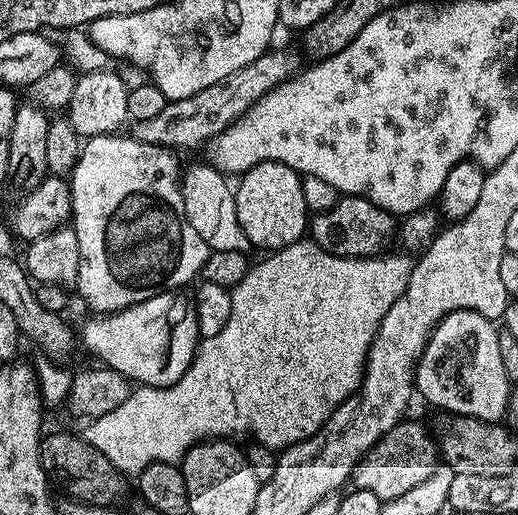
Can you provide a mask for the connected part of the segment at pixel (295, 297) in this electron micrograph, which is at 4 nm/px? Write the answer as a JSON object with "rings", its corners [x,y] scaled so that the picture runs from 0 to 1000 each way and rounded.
{"rings":[[[593,462],[579,466],[573,474],[560,474],[525,487],[517,495],[523,497],[517,505],[508,505],[502,513],[486,511],[477,522],[473,540],[465,548],[458,548],[454,559],[444,561],[446,600],[442,602],[442,625],[434,625],[434,635],[423,647],[386,658],[384,674],[376,680],[376,693],[365,711],[365,718],[357,718],[357,726],[349,726],[346,738],[334,742],[322,753],[263,751],[253,769],[241,773],[241,781],[234,781],[234,788],[226,788],[226,796],[181,810],[170,821],[176,825],[170,827],[168,839],[164,837],[164,850],[210,897],[218,897],[218,905],[226,905],[230,917],[266,920],[280,913],[280,905],[301,901],[303,897],[346,901],[355,882],[373,864],[417,850],[454,850],[459,839],[479,839],[486,847],[483,852],[490,860],[508,862],[525,874],[550,872],[560,862],[571,862],[604,843],[612,843],[612,835],[620,835],[620,827],[639,810],[649,788],[664,784],[693,755],[693,746],[701,738],[701,717],[708,713],[712,672],[728,649],[728,633],[736,625],[736,617],[743,617],[751,594],[759,594],[759,586],[766,586],[766,579],[774,579],[774,571],[786,559],[790,540],[797,532],[801,505],[792,495],[755,495],[653,497],[620,485],[620,478],[612,478]]]}

